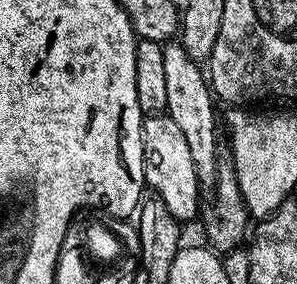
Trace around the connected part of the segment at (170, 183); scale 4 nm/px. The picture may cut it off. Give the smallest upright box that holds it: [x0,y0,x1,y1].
[141,113,203,225]

